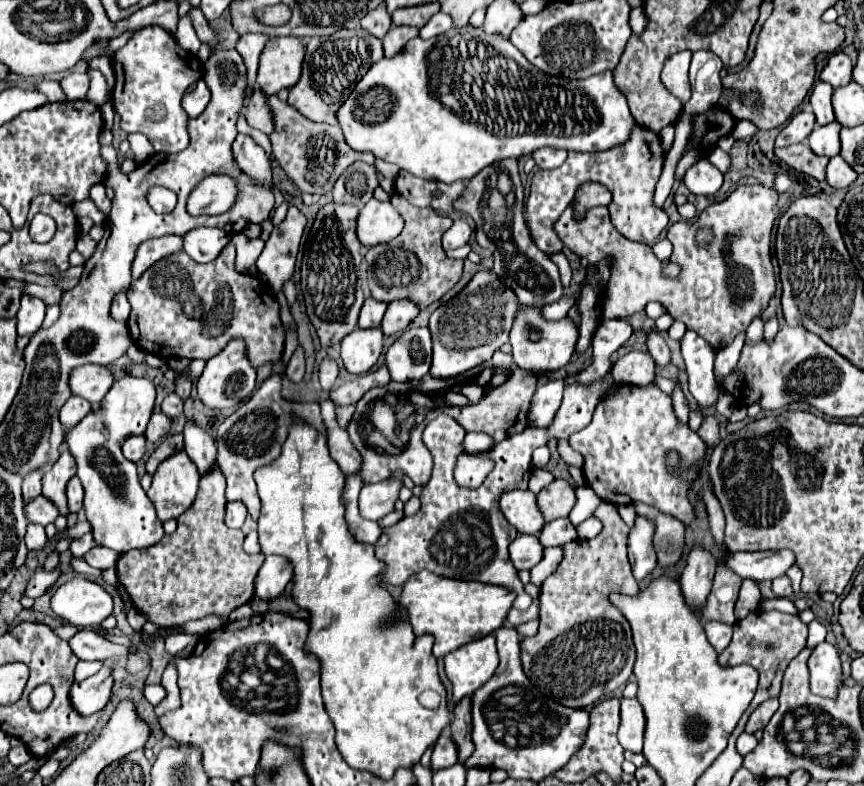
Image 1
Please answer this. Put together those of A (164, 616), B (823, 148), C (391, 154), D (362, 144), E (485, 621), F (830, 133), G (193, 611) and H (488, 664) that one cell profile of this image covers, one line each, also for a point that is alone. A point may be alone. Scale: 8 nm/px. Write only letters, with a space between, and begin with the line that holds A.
A G
B F
C D
E
H

